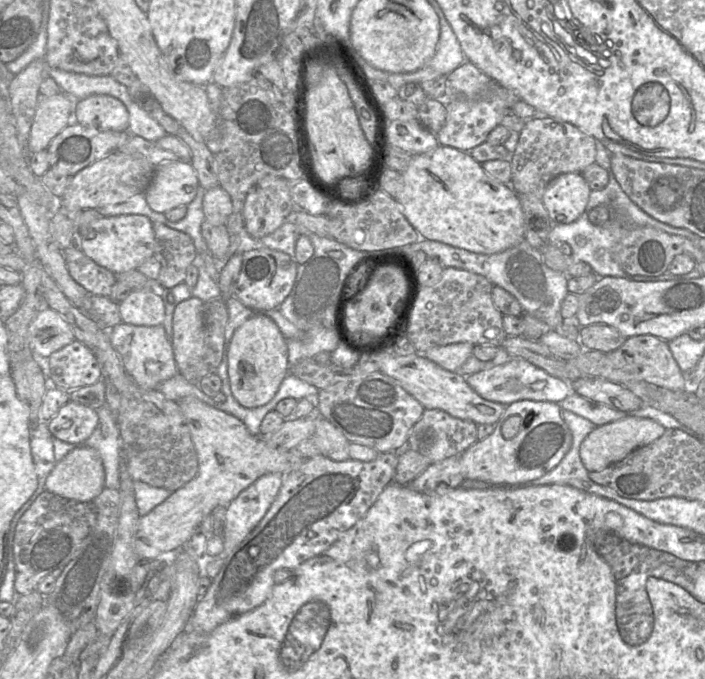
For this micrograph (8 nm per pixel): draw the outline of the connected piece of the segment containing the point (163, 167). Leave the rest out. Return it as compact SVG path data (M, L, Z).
M176 160L158 165L145 191L149 207L164 213L178 206L187 206L196 196L199 181L191 163Z

